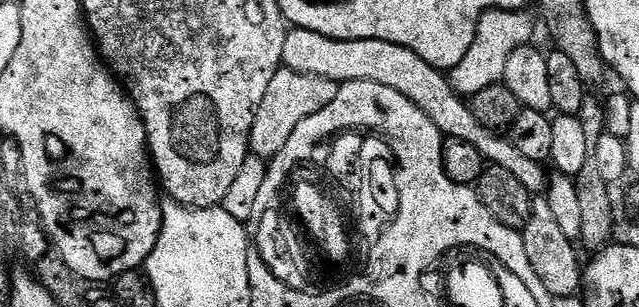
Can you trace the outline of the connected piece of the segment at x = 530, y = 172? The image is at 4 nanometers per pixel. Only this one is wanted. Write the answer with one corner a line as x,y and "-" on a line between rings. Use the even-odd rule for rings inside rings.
291,28
285,38
282,67
344,84
377,82
380,86
389,86
389,90
405,94
409,102
425,110
425,114
429,114
429,122
433,122
433,126
437,126
444,137
461,138
472,146
477,146
488,165
496,164
509,170
509,174
514,174
521,181
521,186
525,186
525,190
539,194
547,187
549,172
546,172
548,169
544,165
532,162
527,155
520,154
506,135
481,126
470,103
456,92
448,73
429,66
429,62
425,62
421,54
413,54
413,50
405,46
380,40
334,40
313,30

